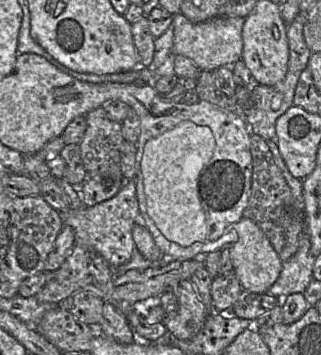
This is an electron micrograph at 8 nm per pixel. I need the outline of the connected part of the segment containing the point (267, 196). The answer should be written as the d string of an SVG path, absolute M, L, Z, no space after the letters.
M251 133L252 179L250 196L243 217L253 221L267 236L282 262L298 250L302 231L302 215L280 168L276 165L267 142Z

